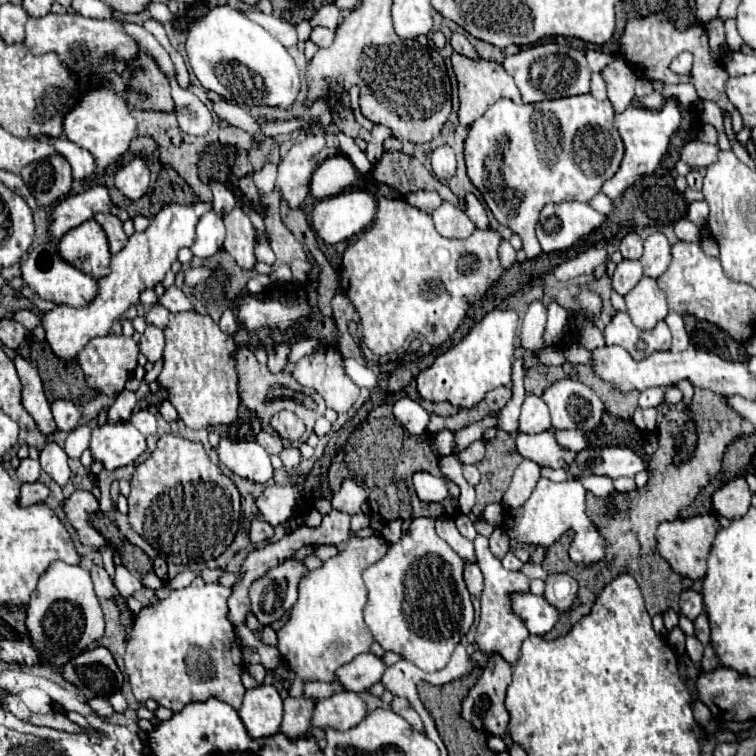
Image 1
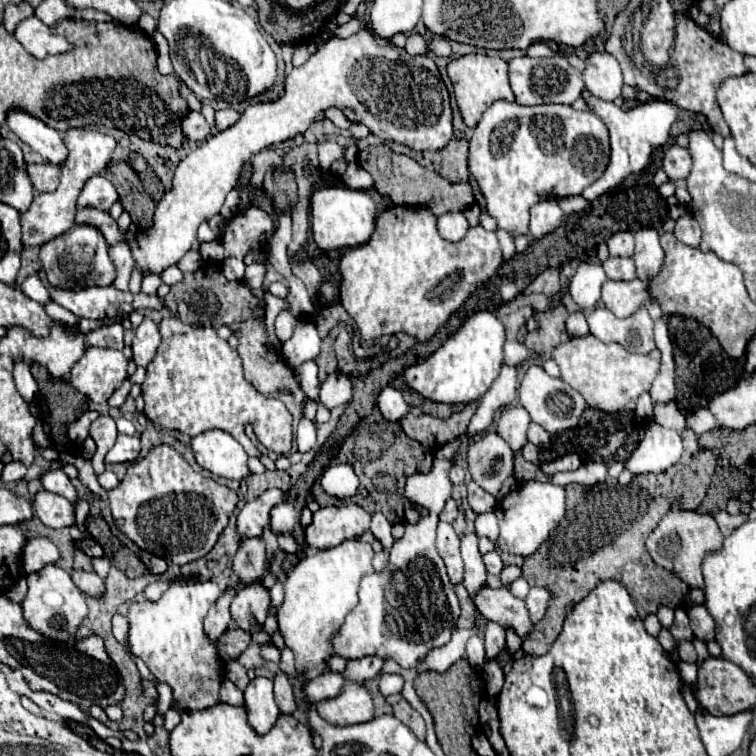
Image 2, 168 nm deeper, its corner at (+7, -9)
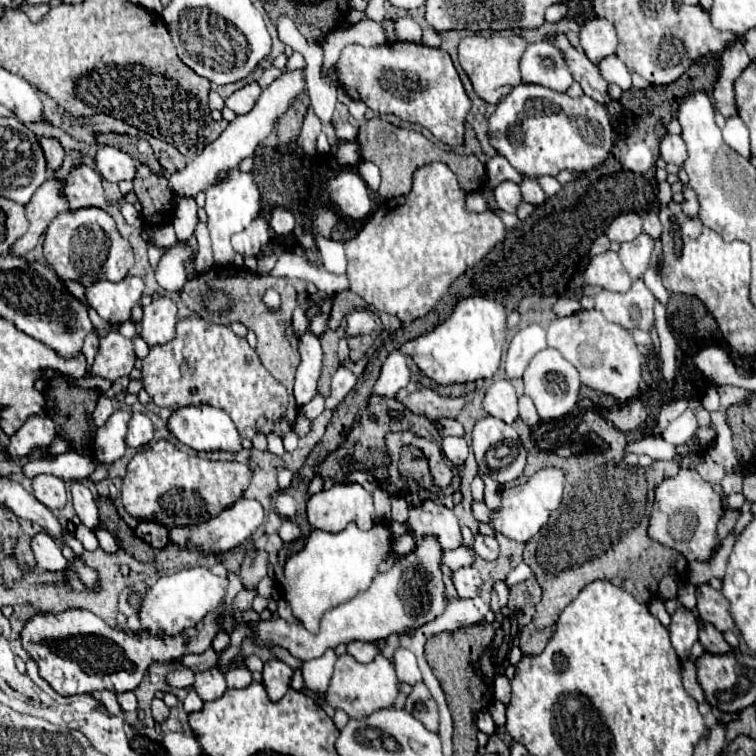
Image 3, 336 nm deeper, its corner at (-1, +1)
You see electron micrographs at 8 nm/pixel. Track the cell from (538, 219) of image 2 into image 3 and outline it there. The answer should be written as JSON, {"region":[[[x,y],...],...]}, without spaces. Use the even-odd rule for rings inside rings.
{"region":[[[523,177],[523,181],[519,183],[519,187],[521,187],[523,201],[527,201],[527,203],[539,205],[539,203],[543,203],[547,199],[545,193],[543,193],[543,189],[537,185],[537,181],[533,177]]]}

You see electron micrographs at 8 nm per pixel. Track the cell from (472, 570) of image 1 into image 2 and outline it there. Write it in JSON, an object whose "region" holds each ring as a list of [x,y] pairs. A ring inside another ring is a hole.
{"region":[[[439,523],[439,527],[437,527],[437,551],[445,561],[451,583],[459,585],[463,581],[463,559],[459,553],[459,537],[453,531],[451,523]]]}

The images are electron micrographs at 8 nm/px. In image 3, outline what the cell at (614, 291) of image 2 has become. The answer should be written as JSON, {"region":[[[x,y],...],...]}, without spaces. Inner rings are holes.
{"region":[[[605,251],[595,255],[583,273],[583,285],[597,285],[607,291],[625,293],[631,287],[631,277],[623,271],[619,255],[615,251]]]}

